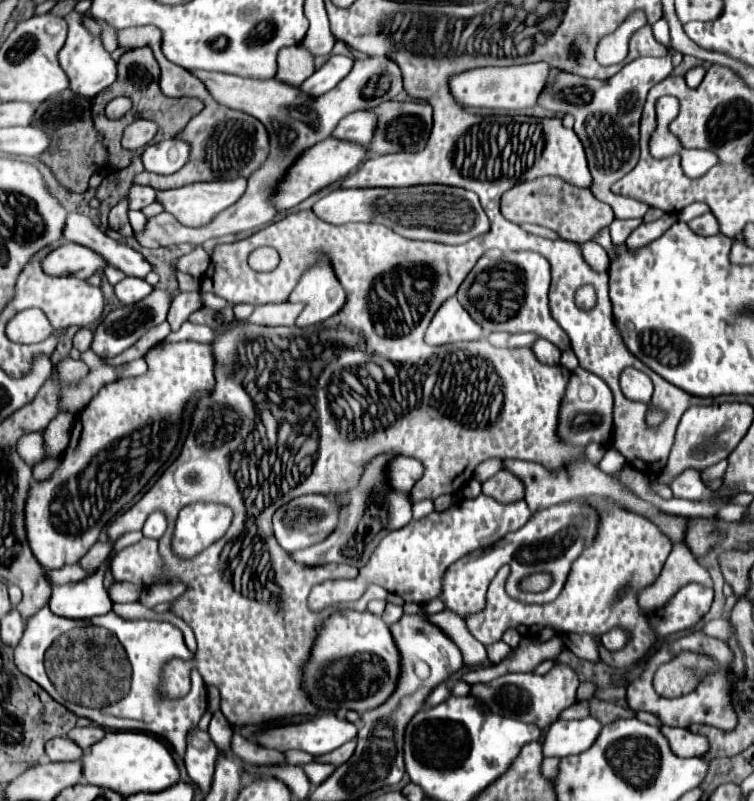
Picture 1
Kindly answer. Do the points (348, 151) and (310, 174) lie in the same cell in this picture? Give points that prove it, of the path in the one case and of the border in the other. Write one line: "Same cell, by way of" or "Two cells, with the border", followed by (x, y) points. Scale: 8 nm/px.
Same cell, by way of (329, 165)

